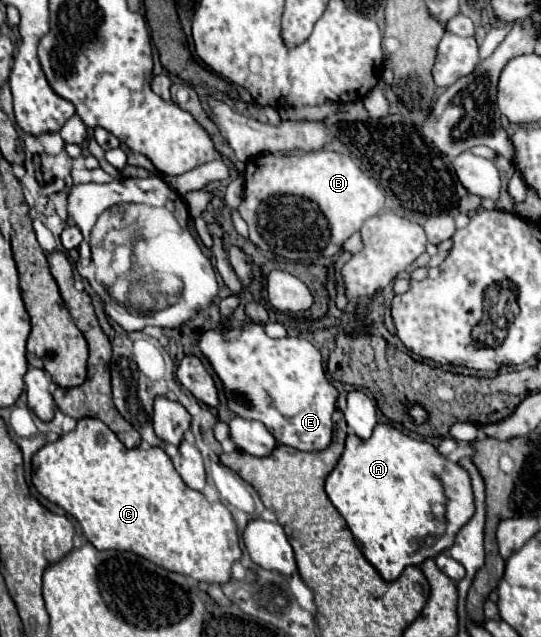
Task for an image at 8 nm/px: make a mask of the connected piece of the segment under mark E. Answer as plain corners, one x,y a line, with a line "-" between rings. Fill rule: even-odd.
248,323
240,329
208,329
198,333
198,347
204,357
210,361
214,373
220,377
226,405
232,413
242,419
260,421
282,445
300,449
300,451
322,451
330,445
332,439
332,413
336,409
338,389
328,379
324,359
320,351
306,339
282,337
272,339
264,333
262,325

